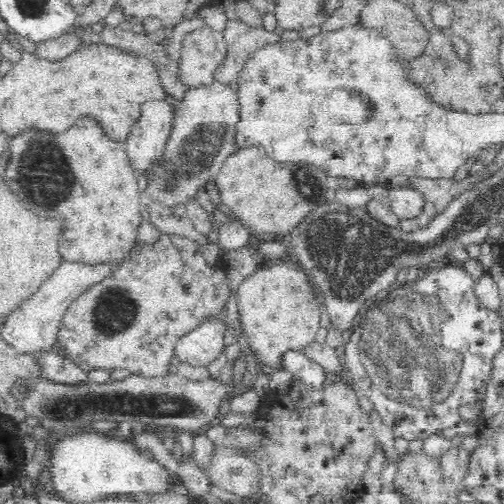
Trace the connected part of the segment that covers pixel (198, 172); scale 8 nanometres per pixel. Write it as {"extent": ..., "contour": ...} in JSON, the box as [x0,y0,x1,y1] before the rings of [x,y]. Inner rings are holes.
{"extent":[146,80,240,206],"contour":[[[214,80],[208,85],[187,90],[185,98],[174,107],[173,127],[165,152],[167,163],[157,170],[158,176],[154,180],[149,180],[146,193],[156,202],[173,206],[175,203],[182,202],[184,198],[188,198],[188,194],[196,194],[198,188],[209,185],[224,158],[230,156],[238,148],[236,140],[240,120],[239,91],[231,88],[229,84]]]}

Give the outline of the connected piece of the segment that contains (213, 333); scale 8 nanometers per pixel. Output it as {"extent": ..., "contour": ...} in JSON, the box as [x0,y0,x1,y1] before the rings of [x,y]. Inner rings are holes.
{"extent":[175,312,224,366],"contour":[[[210,312],[206,318],[178,339],[175,346],[175,355],[180,362],[208,366],[224,351],[224,320],[220,312]]]}

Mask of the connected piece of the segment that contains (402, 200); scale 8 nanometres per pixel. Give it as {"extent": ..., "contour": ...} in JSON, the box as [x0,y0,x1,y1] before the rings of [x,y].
{"extent":[385,180,425,219],"contour":[[[407,180],[395,181],[388,188],[385,200],[399,219],[414,218],[425,203],[423,194]]]}

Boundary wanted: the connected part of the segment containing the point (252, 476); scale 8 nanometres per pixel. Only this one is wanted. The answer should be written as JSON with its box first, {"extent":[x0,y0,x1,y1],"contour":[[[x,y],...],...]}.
{"extent":[200,446,260,497],"contour":[[[215,446],[209,460],[200,466],[209,484],[227,493],[246,497],[254,495],[256,490],[259,492],[260,469],[237,449]]]}

